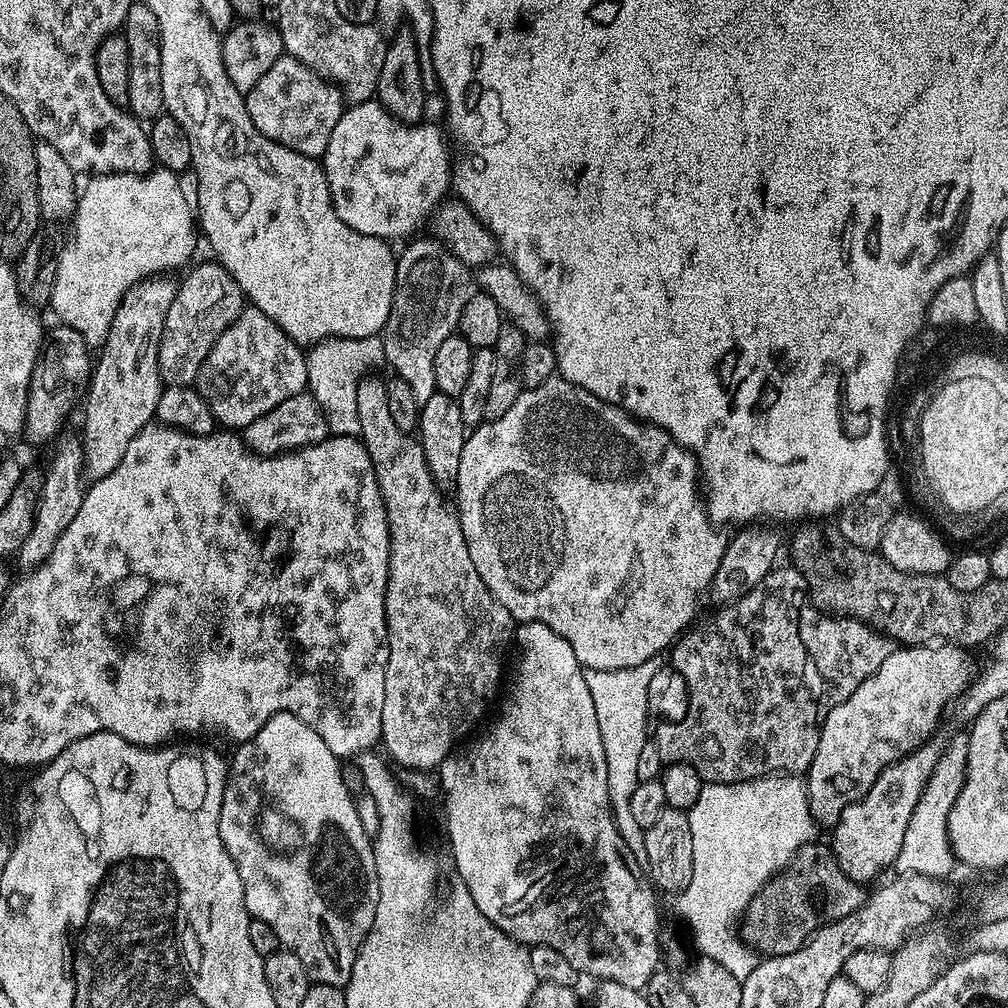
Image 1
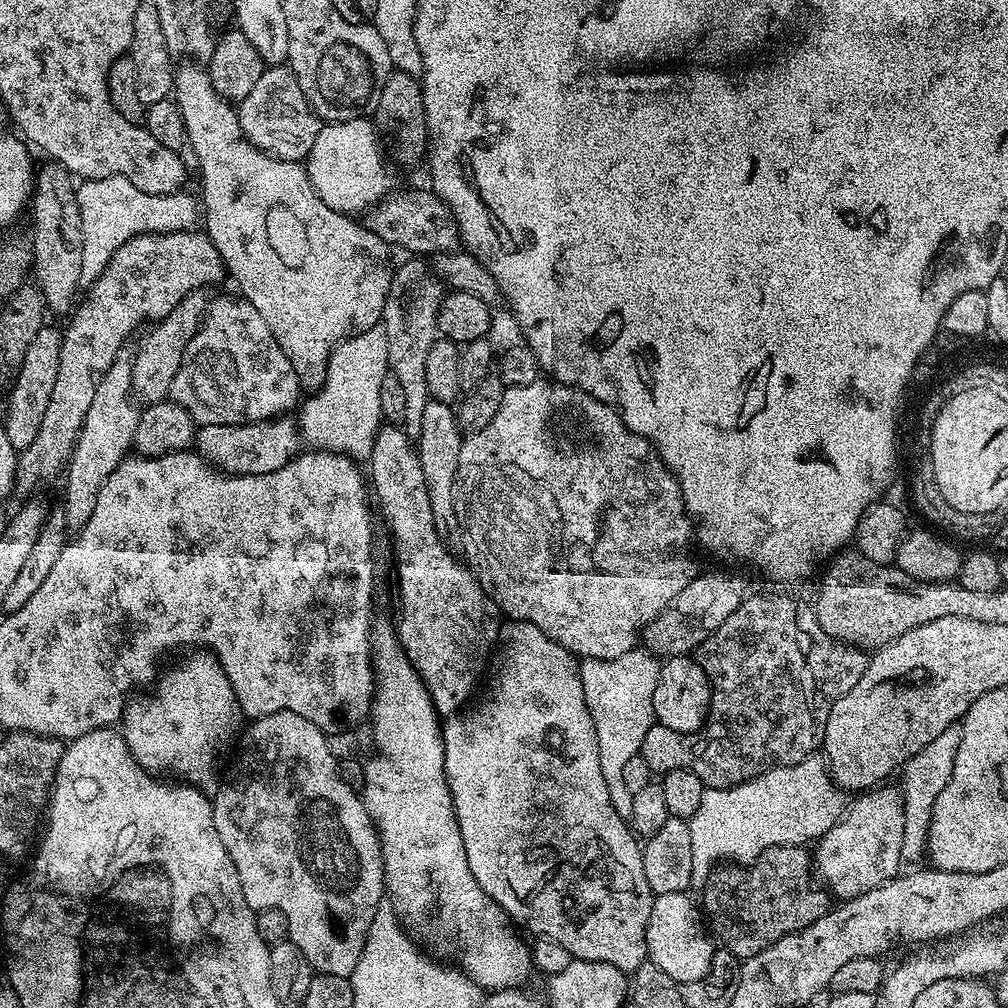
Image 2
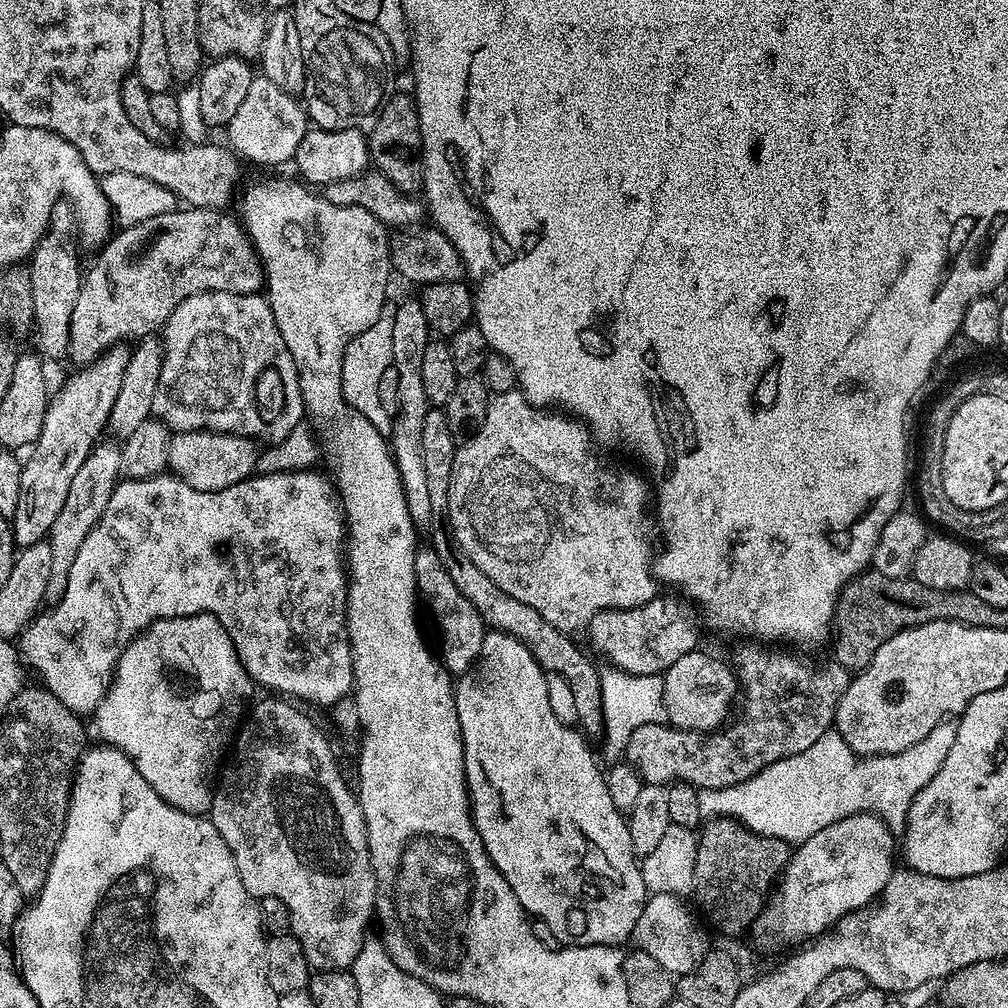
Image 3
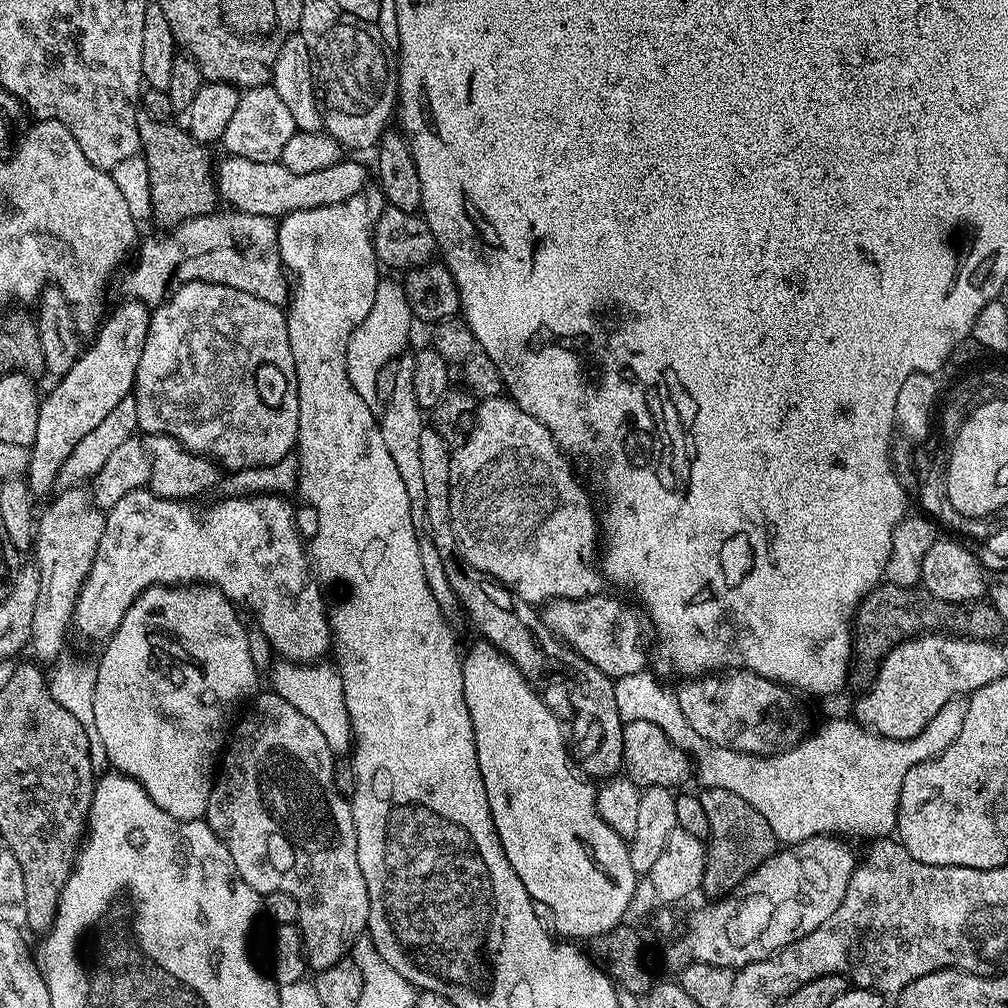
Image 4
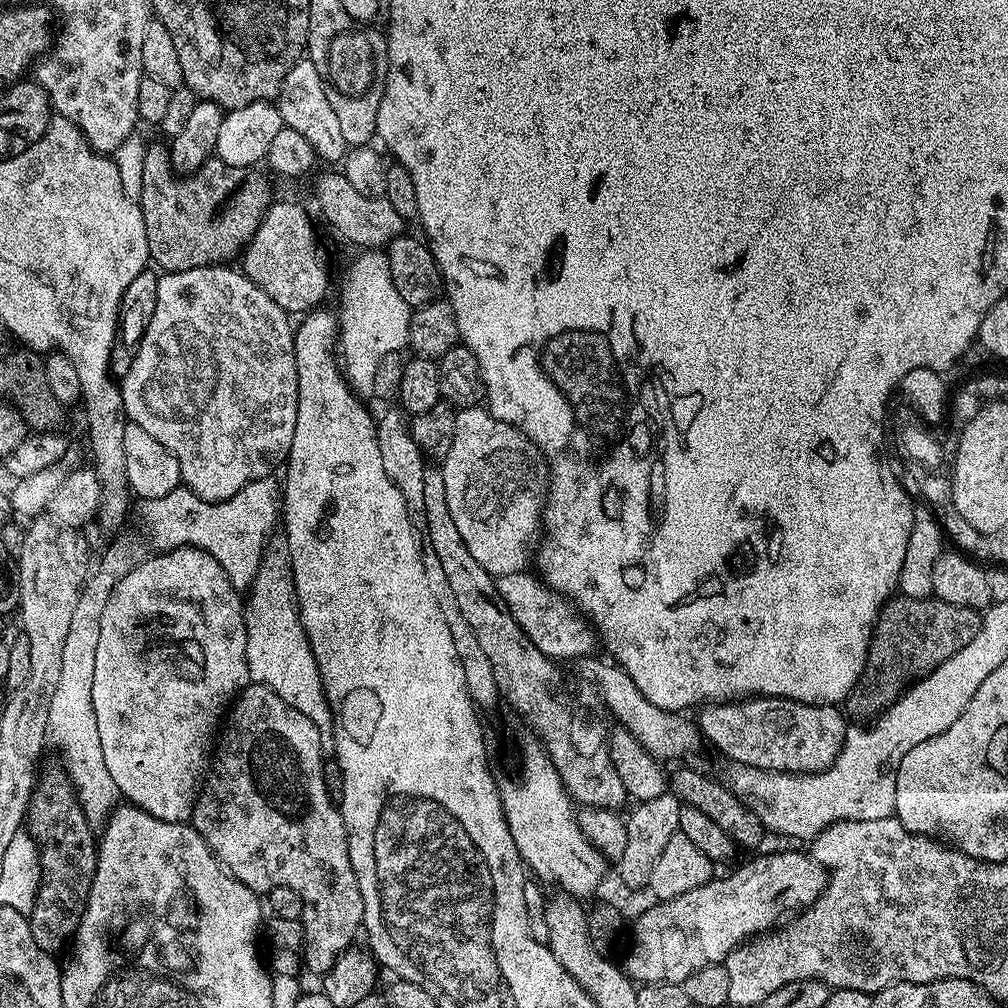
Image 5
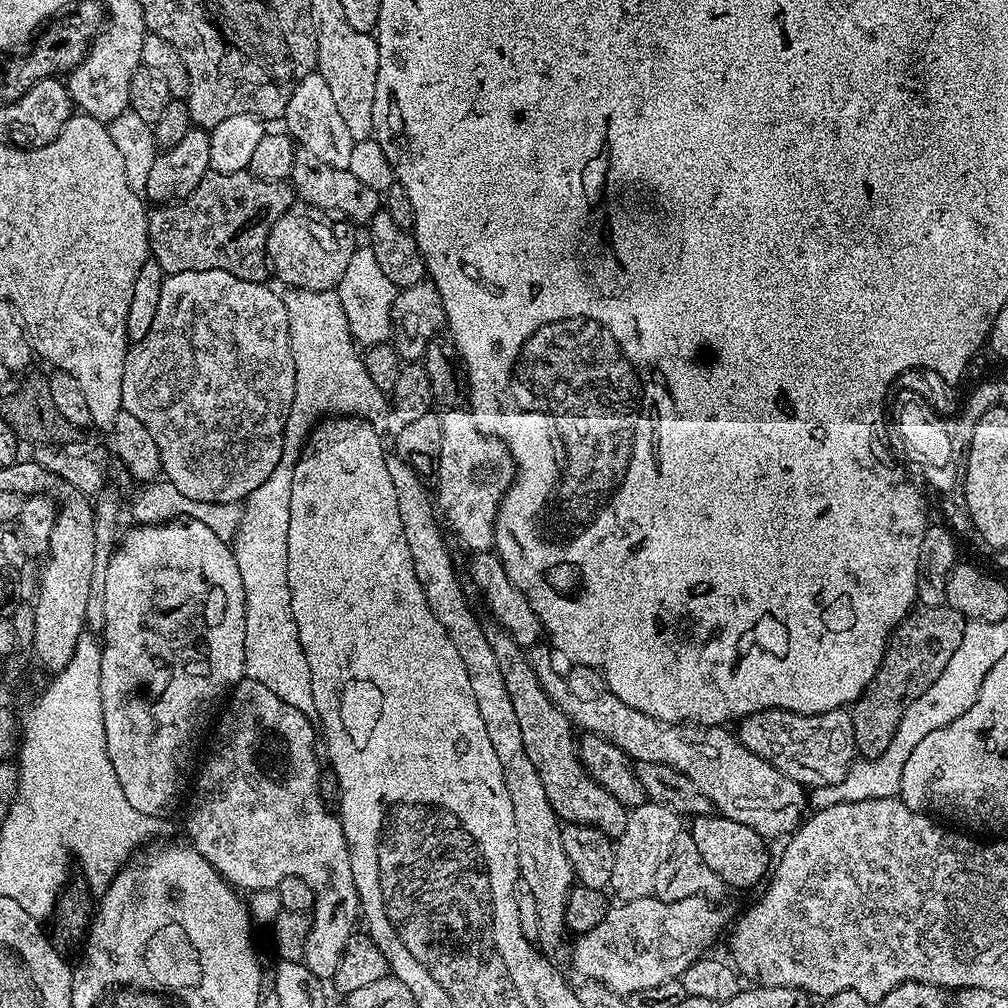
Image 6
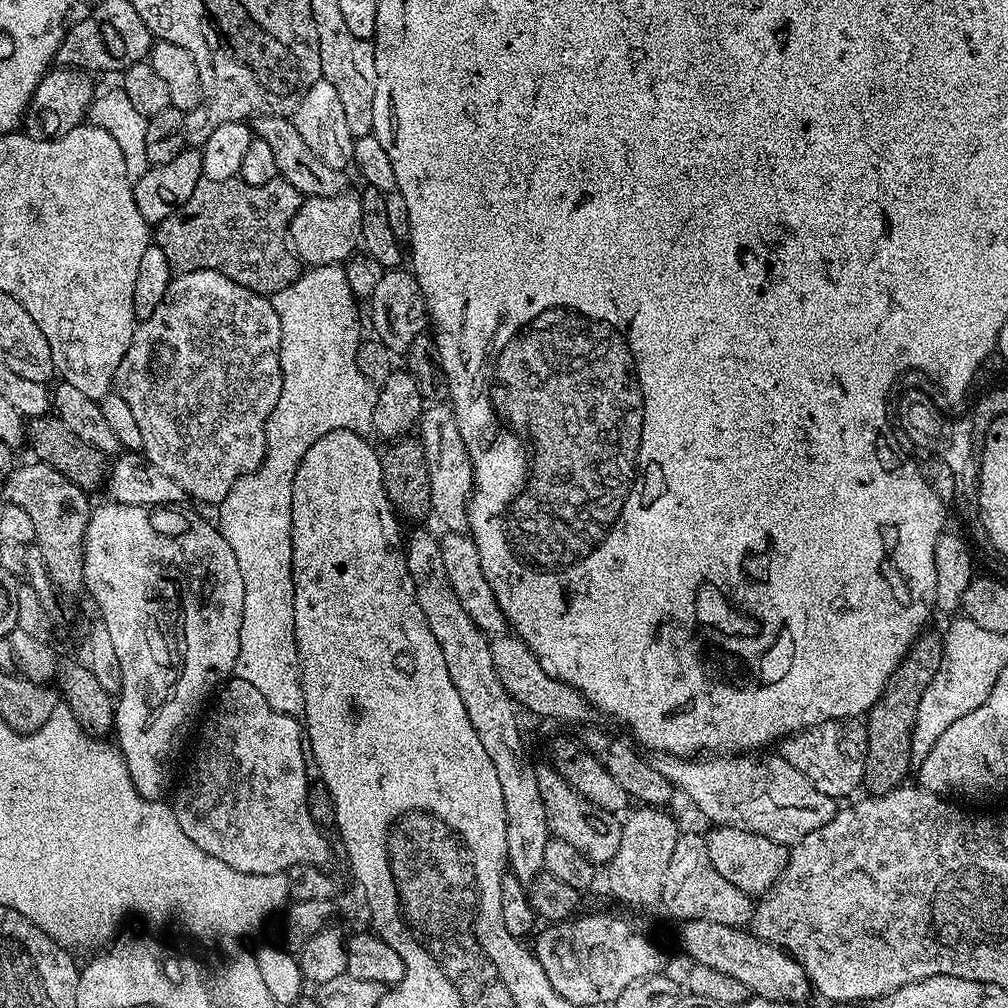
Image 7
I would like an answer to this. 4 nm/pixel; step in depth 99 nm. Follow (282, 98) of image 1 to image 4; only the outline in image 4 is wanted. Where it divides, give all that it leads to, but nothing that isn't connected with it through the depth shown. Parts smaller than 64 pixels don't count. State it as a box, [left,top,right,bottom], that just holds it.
[222,87,297,162]

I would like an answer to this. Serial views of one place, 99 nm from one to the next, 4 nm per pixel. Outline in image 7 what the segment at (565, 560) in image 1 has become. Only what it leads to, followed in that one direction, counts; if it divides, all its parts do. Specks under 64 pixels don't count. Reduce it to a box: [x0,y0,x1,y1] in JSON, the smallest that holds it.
[418,403,472,532]

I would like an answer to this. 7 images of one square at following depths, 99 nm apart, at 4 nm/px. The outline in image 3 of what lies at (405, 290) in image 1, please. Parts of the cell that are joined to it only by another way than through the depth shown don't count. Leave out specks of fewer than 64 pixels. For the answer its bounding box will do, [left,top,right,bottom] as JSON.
[390,298,432,534]

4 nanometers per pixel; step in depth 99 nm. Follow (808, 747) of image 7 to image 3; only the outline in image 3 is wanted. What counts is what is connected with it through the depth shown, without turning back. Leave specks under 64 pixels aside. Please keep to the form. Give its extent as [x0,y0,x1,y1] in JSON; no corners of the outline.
[663,650,738,734]

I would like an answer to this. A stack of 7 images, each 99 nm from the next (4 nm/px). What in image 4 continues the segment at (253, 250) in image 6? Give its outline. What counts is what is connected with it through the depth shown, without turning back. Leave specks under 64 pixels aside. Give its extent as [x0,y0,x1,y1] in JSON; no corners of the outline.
[137,111,218,230]

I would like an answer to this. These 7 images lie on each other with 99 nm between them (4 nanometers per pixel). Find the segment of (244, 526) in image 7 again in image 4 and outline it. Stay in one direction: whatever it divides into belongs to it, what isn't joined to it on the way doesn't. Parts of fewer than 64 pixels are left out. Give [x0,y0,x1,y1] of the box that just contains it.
[271,662,352,757]

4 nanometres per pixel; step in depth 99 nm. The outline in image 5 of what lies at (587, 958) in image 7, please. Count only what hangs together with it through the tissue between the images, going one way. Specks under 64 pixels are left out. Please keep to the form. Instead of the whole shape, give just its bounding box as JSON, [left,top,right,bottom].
[622,851,828,985]

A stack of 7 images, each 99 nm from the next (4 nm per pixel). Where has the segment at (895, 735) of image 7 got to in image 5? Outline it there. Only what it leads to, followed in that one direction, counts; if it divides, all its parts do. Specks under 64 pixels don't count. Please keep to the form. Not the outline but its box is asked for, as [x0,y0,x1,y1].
[842,595,981,722]

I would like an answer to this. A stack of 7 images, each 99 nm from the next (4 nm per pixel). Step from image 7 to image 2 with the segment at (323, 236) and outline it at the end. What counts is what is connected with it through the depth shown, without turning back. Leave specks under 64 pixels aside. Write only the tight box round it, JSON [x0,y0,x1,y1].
[14,231,225,497]

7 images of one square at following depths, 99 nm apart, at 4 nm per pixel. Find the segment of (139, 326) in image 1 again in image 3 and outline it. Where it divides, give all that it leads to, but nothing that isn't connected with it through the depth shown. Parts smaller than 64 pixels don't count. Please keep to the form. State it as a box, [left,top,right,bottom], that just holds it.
[45,443,121,602]

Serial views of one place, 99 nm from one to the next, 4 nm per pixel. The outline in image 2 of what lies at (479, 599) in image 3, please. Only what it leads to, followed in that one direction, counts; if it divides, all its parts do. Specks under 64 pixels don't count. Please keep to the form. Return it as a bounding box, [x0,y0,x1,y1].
[414,399,461,546]

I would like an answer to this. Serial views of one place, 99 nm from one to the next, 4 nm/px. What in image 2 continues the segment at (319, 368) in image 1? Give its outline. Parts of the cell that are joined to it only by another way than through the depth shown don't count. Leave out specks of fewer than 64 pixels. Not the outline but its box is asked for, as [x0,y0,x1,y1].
[298,326,389,462]

